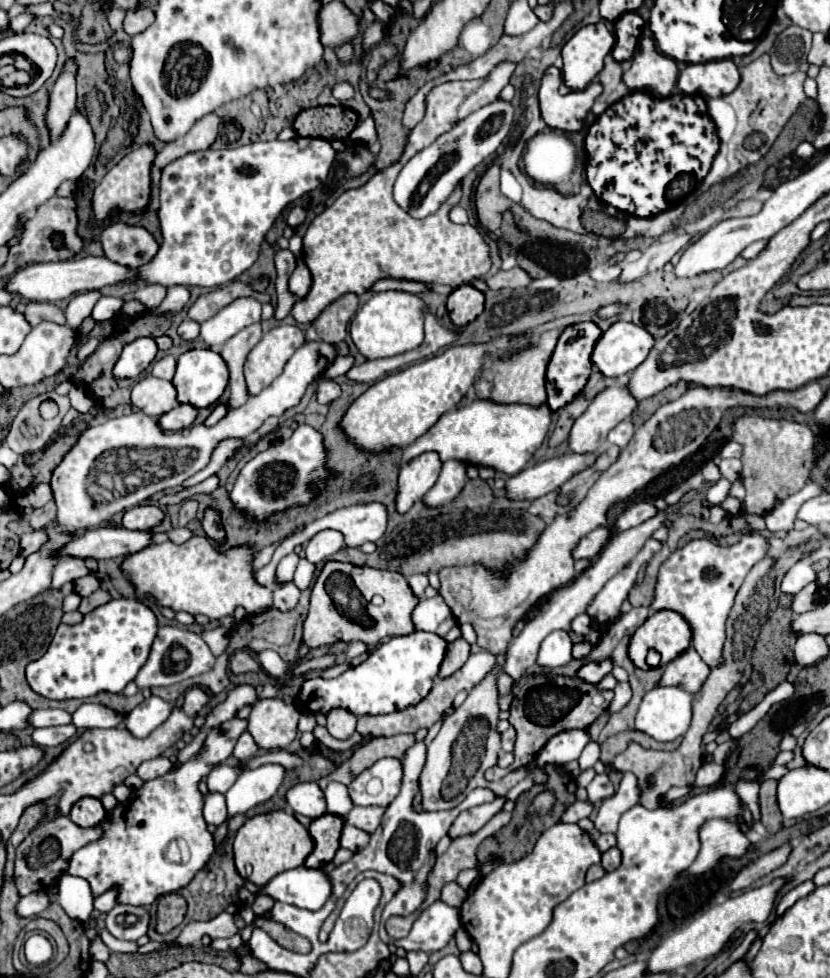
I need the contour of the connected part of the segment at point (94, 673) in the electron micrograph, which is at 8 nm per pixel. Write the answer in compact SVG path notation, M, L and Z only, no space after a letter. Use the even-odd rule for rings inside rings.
M120 598L94 608L80 624L60 624L46 654L28 664L26 678L34 692L52 700L88 698L98 692L122 692L144 666L158 624L154 612L136 598Z

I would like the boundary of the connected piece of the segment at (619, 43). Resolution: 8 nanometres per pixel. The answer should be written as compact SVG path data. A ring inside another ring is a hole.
M626 12L622 18L616 20L614 24L616 44L612 48L612 56L616 62L626 62L632 58L642 34L642 26L644 20L636 12Z

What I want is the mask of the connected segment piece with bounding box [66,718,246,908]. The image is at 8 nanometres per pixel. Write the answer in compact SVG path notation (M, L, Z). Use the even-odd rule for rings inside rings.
M232 718L218 728L210 730L204 748L192 760L172 766L164 776L144 782L132 790L126 802L118 802L108 810L100 828L104 836L76 850L68 862L66 874L88 880L92 896L104 894L108 888L118 888L118 904L132 904L148 908L156 898L176 892L190 884L194 874L204 868L214 852L214 838L206 828L202 806L204 796L198 790L202 776L222 764L234 750L236 740L246 730L246 720ZM172 840L182 840L188 846L188 860L174 864L166 860L166 848Z

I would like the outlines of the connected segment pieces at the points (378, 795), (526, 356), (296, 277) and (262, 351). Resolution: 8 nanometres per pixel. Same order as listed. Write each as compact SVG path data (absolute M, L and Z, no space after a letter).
M382 758L374 766L358 774L350 786L350 798L356 806L386 808L400 792L402 764L398 758Z
M550 330L550 332L544 332L532 348L526 348L524 352L510 356L508 360L490 362L482 370L480 380L474 386L476 398L492 400L496 404L528 404L528 406L544 404L544 370L550 362L556 342L558 342L558 330Z
M298 260L296 270L292 272L288 286L290 286L290 290L292 290L296 296L306 296L306 294L308 294L308 288L312 286L312 274L308 272L308 266L306 266L302 260Z
M276 326L262 336L262 340L250 350L244 376L248 394L260 394L268 384L272 384L280 374L288 358L294 354L296 348L304 344L304 332L298 326Z

